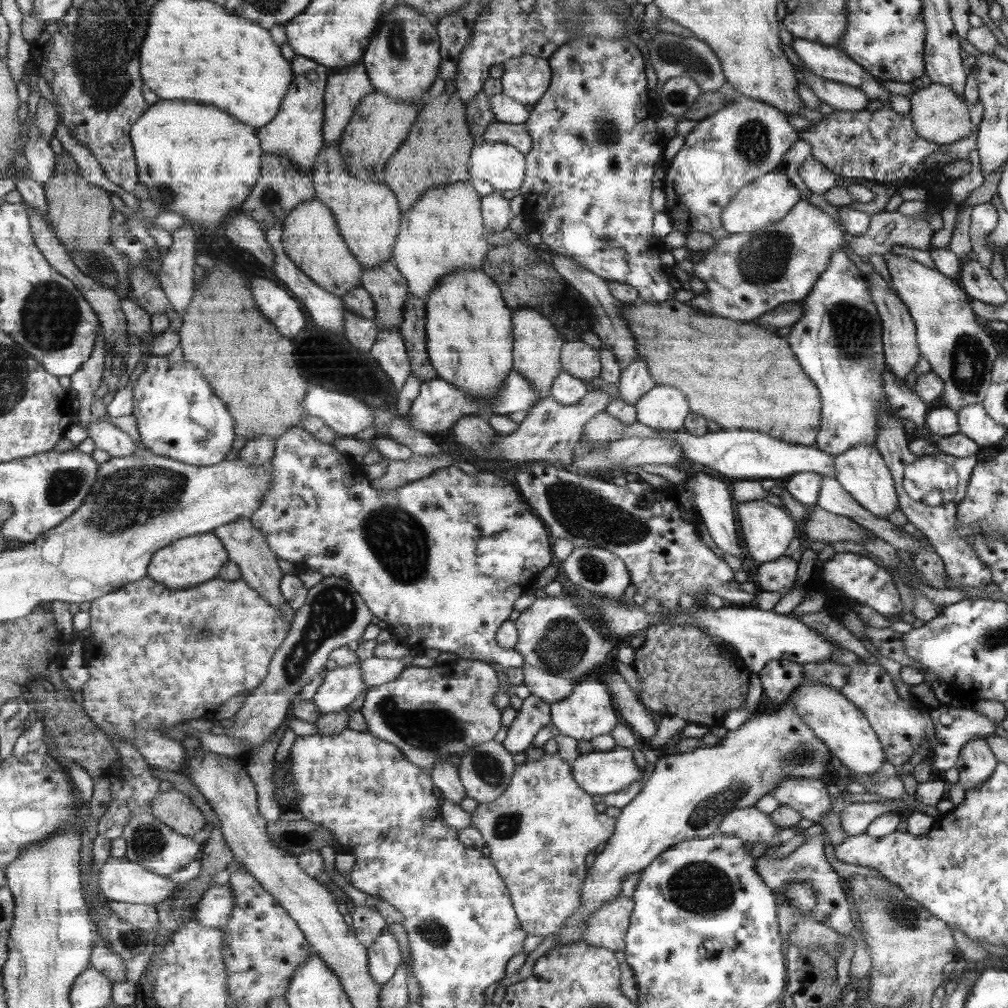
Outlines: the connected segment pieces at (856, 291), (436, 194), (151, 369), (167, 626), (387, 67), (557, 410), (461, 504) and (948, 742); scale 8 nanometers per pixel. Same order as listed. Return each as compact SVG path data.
M842 249L835 251L829 259L827 269L817 278L808 297L801 302L801 319L785 337L800 363L801 371L812 380L820 393L820 428L813 444L817 450L834 457L856 444L874 444L878 428L876 412L880 410L880 406L895 415L890 410L881 380L881 373L887 368L882 331L880 316L876 306L873 306L867 279L847 259Z
M466 180L428 190L410 212L403 214L392 262L403 274L415 297L427 302L429 295L447 277L484 269L490 247L481 203L482 196L473 183Z
M149 355L145 360L145 372L138 378L131 374L135 397L134 416L144 446L159 456L166 456L193 466L215 466L225 460L235 442L235 422L227 412L228 408L221 398L213 394L211 383L196 363L189 362L186 357L178 365L167 365L165 356Z
M147 576L143 580L132 582L121 587L112 593L106 594L91 603L90 613L92 614L91 630L93 630L92 638L87 641L86 648L89 652L89 680L83 685L82 698L83 705L88 718L103 730L109 737L121 737L123 739L131 739L135 743L135 747L139 748L141 755L145 757L145 761L153 767L173 772L182 771L185 762L185 756L189 747L189 743L177 742L167 734L163 734L163 728L177 727L186 724L188 720L199 718L214 718L217 710L233 696L245 694L261 686L264 678L268 675L270 669L270 661L277 652L277 649L283 644L288 637L291 629L288 620L282 615L282 612L274 607L267 599L262 598L260 594L248 582L241 578L236 581L226 581L221 577L204 582L203 584L194 586L189 590L173 590L151 577Z
M401 2L382 21L362 63L378 92L423 107L429 101L427 92L433 88L437 76L440 76L442 60L437 25L420 11Z
M592 387L585 393L585 396L570 405L561 404L551 395L539 398L530 406L530 412L518 424L514 432L498 435L494 444L496 457L501 460L513 460L513 462L547 463L564 468L565 465L570 464L572 448L579 440L585 422L597 411L603 411L610 402L611 394Z
M301 425L294 426L276 441L275 454L272 460L272 485L262 498L260 507L252 517L253 524L265 535L269 546L275 554L291 563L305 564L320 572L323 577L343 577L349 579L360 595L368 603L372 613L380 620L381 625L387 625L392 630L397 642L405 644L412 653L422 654L427 648L435 648L444 658L460 656L467 660L495 662L498 668L512 669L524 665L524 658L515 649L502 647L496 639L497 629L513 612L513 602L523 594L523 586L531 582L531 578L551 564L551 548L547 538L547 528L537 516L529 514L527 503L520 497L515 485L504 481L498 475L477 471L473 477L462 472L456 465L441 467L429 476L410 482L397 490L375 490L371 481L360 471L360 466L347 455L341 454L332 444L321 442L314 434Z
M940 704L936 709L930 709L929 716L931 724L935 728L935 740L937 740L937 745L931 751L932 762L930 765L935 775L942 774L945 770L954 767L959 758L961 746L965 742L994 735L995 727L999 725L997 722L991 722L985 716L975 714L971 707L956 708L951 707L950 704Z

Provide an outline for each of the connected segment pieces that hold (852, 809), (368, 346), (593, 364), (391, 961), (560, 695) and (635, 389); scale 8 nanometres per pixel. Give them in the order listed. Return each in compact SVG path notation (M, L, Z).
M901 799L887 800L887 804L883 803L847 803L847 807L838 813L841 828L846 836L860 835L865 832L865 829L875 821L880 814L896 812L894 804Z
M345 306L346 337L363 354L370 354L378 339L379 328L375 319L355 315Z
M582 340L564 342L561 345L560 363L563 372L587 384L601 372L600 356Z
M389 927L384 928L381 936L368 948L369 970L376 981L382 984L382 988L393 978L394 972L404 960L399 948L399 940L395 938Z
M525 665L523 676L522 684L525 684L530 694L549 705L568 697L573 692L575 685L575 682L569 679L549 674L548 671L529 665Z
M636 354L634 361L621 370L621 375L616 384L618 396L625 404L634 406L638 400L656 384L649 375L648 367L645 366L644 358Z

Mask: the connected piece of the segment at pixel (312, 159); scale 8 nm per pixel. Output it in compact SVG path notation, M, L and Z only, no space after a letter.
M297 54L291 61L295 74L292 88L275 120L257 130L258 137L266 154L278 154L290 160L300 172L314 174L318 156L325 145L325 97L331 70L313 59Z

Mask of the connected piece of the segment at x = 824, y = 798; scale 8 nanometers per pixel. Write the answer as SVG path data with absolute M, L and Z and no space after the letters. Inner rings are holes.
M795 779L779 783L769 796L799 812L802 818L818 824L821 816L831 810L826 785L820 780Z

